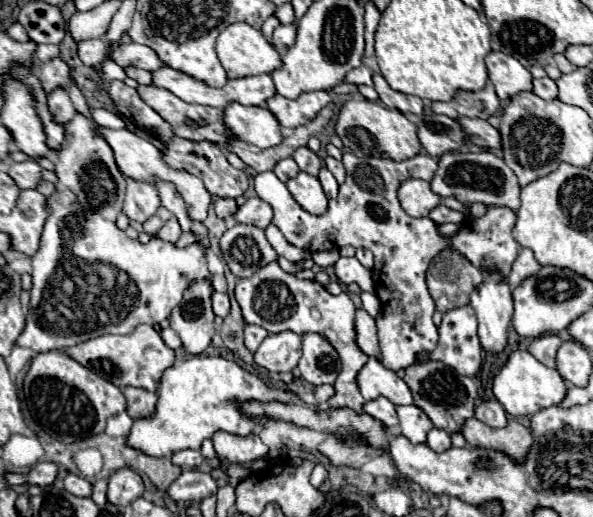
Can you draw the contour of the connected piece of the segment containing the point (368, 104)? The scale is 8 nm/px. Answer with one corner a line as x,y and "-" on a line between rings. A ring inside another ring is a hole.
346,101
340,109
336,121
336,133
344,143
346,153
354,153
358,157
386,157
392,161
404,161
420,151
420,141
416,135
416,125
408,121
400,111
386,109
372,101

